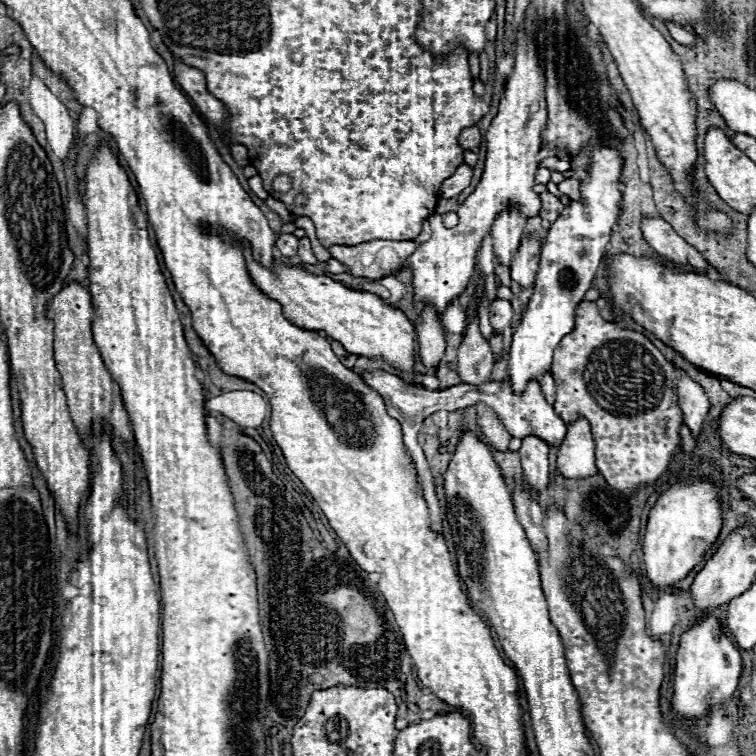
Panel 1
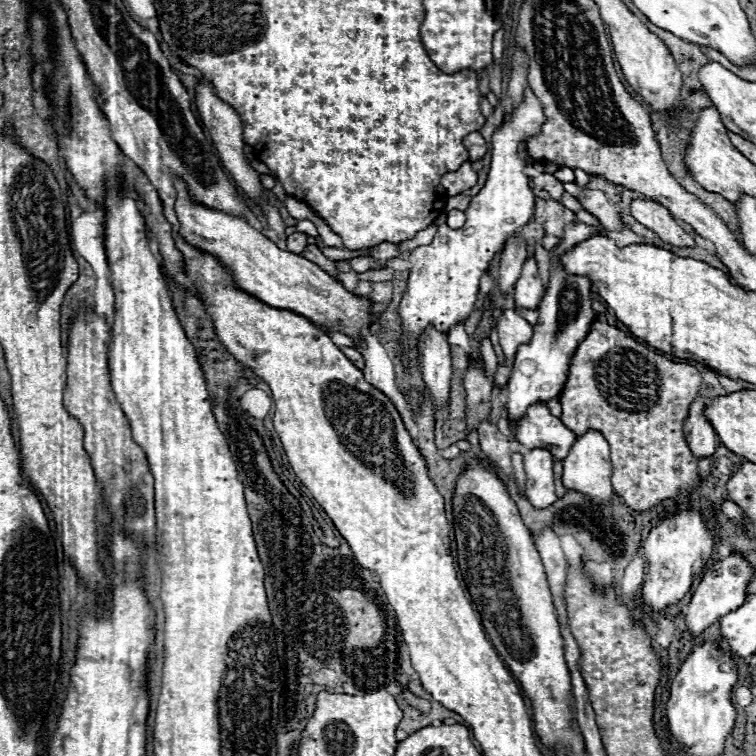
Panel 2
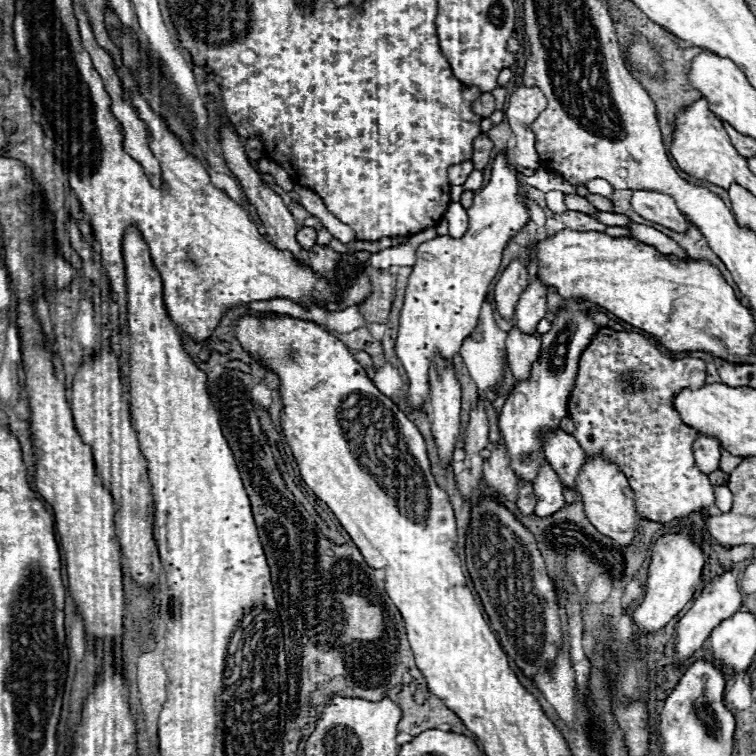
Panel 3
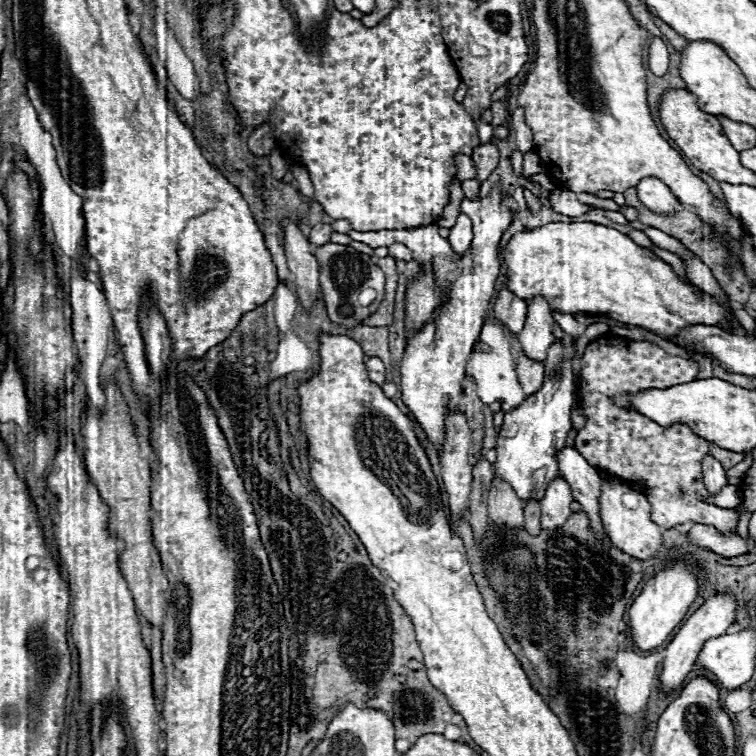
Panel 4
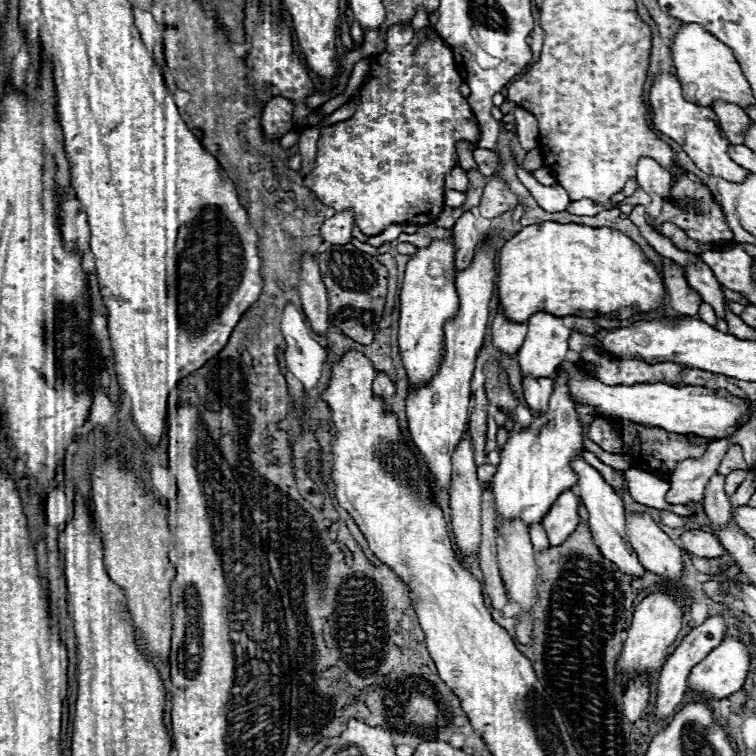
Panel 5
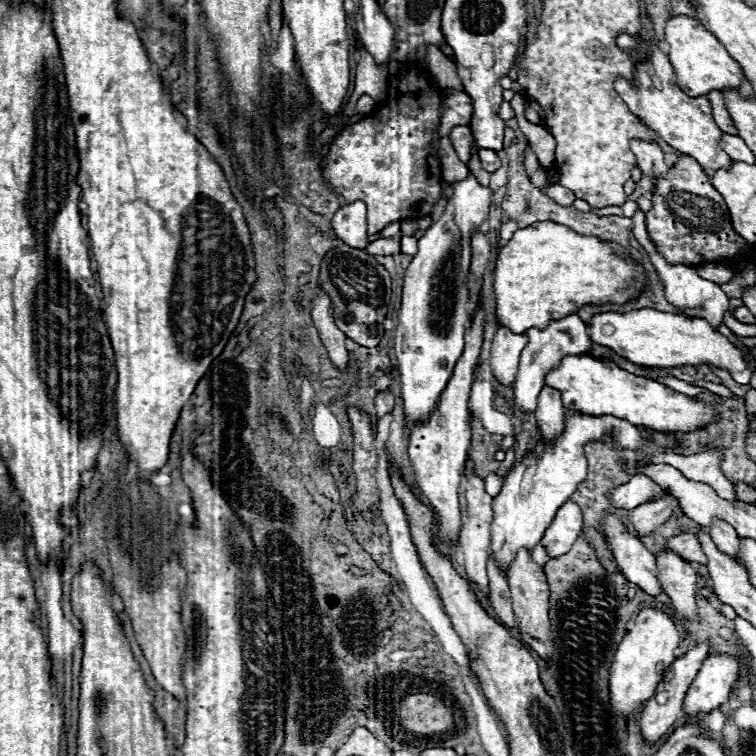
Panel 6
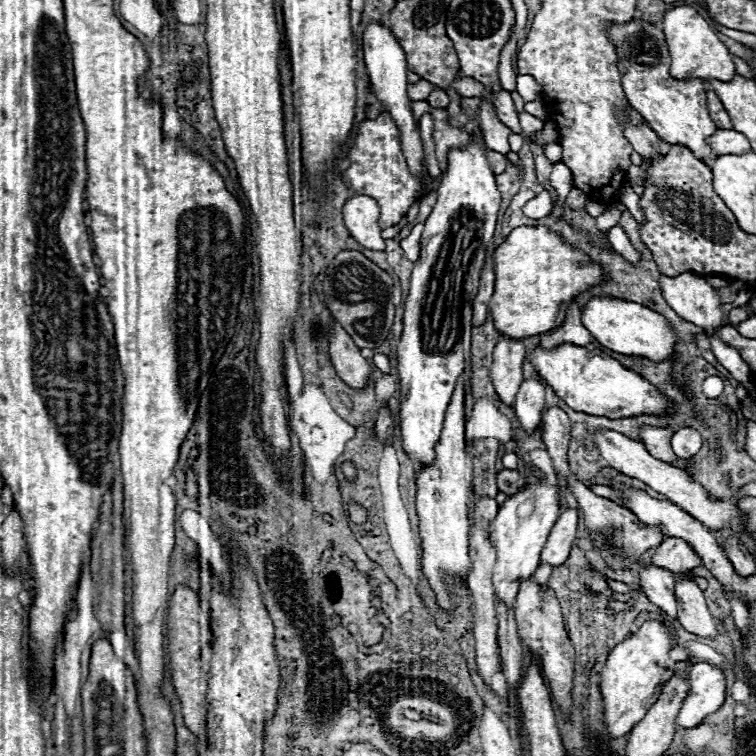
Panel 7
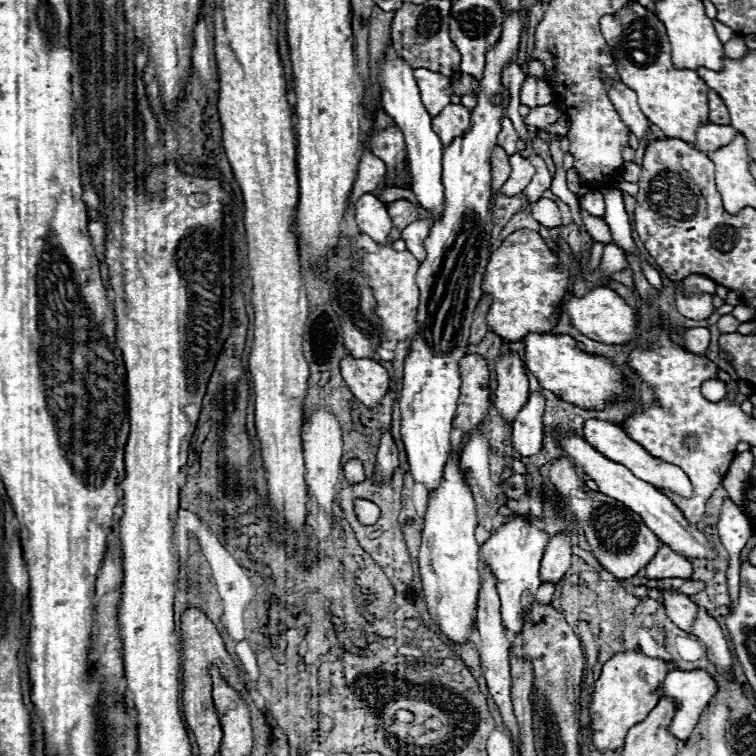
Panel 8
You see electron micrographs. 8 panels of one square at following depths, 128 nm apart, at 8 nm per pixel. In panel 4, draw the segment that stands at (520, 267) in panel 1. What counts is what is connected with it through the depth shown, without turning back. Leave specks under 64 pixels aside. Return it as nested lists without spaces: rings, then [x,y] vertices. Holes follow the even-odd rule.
[[[534,298],[528,304],[528,318],[524,324],[524,330],[518,334],[518,340],[522,344],[522,352],[536,360],[536,362],[546,362],[548,348],[556,342],[556,336],[552,334],[554,328],[554,318],[552,312],[546,304],[544,298]]]

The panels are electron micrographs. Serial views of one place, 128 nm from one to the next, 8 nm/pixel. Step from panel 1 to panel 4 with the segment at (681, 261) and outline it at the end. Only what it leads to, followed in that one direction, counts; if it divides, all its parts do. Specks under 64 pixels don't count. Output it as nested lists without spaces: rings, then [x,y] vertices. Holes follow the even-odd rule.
[[[644,178],[644,180],[640,180],[636,190],[638,190],[640,202],[644,206],[648,206],[652,212],[660,212],[660,214],[676,212],[678,198],[658,178]]]

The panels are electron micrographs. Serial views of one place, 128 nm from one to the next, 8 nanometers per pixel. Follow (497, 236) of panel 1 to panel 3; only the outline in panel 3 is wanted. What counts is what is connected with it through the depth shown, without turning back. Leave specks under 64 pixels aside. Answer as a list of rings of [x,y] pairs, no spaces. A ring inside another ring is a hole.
[[[512,260],[512,264],[502,272],[496,288],[494,288],[494,300],[496,308],[502,314],[502,318],[514,322],[516,304],[522,296],[522,292],[528,286],[528,270],[520,260]]]

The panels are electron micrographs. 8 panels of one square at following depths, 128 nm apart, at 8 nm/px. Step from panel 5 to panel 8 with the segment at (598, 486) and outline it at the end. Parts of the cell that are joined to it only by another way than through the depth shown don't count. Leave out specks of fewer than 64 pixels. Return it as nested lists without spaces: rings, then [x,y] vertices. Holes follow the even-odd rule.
[[[662,590],[662,594],[664,594],[664,608],[668,618],[684,632],[692,632],[692,622],[696,622],[696,614],[698,614],[698,604],[694,604],[684,594],[670,594],[668,590]]]

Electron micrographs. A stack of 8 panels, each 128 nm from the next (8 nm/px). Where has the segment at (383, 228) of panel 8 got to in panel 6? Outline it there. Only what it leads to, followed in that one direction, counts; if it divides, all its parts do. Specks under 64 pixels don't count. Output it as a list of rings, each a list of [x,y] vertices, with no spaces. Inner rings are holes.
[[[356,200],[352,204],[342,206],[332,218],[332,228],[338,240],[352,248],[364,250],[370,244],[366,226],[366,204],[362,200]]]

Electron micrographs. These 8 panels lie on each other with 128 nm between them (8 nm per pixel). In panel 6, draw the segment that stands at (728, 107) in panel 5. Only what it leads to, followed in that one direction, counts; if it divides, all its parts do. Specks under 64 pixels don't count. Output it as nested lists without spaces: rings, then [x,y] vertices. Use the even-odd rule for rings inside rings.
[[[712,90],[712,94],[708,94],[708,100],[712,104],[712,116],[714,116],[718,128],[722,132],[726,132],[726,134],[738,134],[738,130],[734,128],[734,122],[730,118],[730,114],[728,114],[728,110],[724,106],[724,100],[722,100],[720,90]]]

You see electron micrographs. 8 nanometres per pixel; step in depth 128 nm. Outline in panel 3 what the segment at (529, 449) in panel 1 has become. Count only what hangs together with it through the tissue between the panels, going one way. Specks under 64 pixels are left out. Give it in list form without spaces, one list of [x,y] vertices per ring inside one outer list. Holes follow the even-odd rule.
[[[548,462],[542,464],[538,478],[534,480],[534,494],[538,496],[536,516],[540,518],[546,518],[548,514],[556,514],[556,510],[566,506],[564,486]]]

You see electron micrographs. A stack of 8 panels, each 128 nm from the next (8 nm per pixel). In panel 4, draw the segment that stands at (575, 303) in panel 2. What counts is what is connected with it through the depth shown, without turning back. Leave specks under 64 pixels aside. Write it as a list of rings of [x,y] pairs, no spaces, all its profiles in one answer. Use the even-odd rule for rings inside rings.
[[[556,340],[544,364],[544,384],[542,388],[528,396],[524,404],[504,414],[502,432],[498,438],[498,460],[494,462],[496,476],[502,482],[508,482],[520,500],[528,502],[532,498],[544,498],[544,490],[556,478],[560,478],[556,454],[564,448],[564,440],[572,430],[570,408],[574,402],[574,374],[572,374],[572,356],[576,342]]]

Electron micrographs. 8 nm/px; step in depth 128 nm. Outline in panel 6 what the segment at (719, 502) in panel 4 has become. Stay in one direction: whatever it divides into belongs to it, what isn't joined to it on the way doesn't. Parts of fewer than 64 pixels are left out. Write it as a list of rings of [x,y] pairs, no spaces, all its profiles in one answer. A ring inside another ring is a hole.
[[[634,474],[630,482],[610,488],[608,490],[608,500],[612,502],[614,508],[624,508],[624,510],[634,510],[636,506],[652,500],[652,496],[660,494],[660,486],[654,484],[648,476],[644,474]]]

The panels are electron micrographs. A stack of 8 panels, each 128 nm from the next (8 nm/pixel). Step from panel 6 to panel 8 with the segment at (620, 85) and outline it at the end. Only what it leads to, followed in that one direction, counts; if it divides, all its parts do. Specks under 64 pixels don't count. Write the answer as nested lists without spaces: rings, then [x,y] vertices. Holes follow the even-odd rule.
[[[634,2],[620,8],[616,14],[606,14],[600,20],[600,28],[612,50],[620,80],[638,94],[638,104],[646,118],[668,138],[680,138],[692,144],[696,138],[696,128],[708,122],[710,88],[696,74],[696,70],[674,68],[664,24],[654,12]]]

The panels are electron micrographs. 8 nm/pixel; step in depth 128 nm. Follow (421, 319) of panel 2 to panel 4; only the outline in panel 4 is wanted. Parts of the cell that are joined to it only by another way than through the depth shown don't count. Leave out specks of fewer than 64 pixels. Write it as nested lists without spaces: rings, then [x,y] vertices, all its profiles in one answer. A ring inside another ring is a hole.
[[[492,190],[488,198],[482,198],[476,202],[472,200],[460,202],[460,212],[468,214],[474,224],[474,240],[472,240],[470,250],[464,256],[454,254],[448,240],[439,235],[437,223],[412,228],[412,230],[380,230],[380,232],[352,230],[348,234],[352,240],[368,244],[372,248],[392,246],[394,242],[408,246],[412,252],[416,252],[418,256],[416,260],[420,262],[422,268],[428,268],[428,264],[434,264],[436,282],[446,292],[446,302],[442,304],[440,312],[420,332],[408,338],[408,346],[400,364],[402,400],[408,406],[408,410],[414,414],[426,438],[434,444],[438,452],[446,436],[446,428],[444,428],[446,416],[450,412],[460,410],[462,380],[466,376],[466,364],[480,336],[482,322],[494,294],[494,282],[500,272],[498,244],[506,228],[512,224],[512,216],[514,216],[514,212],[504,208],[502,200],[504,200],[504,194],[500,190]]]

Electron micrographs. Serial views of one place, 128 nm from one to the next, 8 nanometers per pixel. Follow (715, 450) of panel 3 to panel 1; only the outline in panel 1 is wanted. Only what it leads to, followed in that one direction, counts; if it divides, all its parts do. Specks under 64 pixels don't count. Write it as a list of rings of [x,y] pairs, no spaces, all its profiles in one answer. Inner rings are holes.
[[[678,370],[678,372],[680,372],[680,380],[678,380],[678,404],[682,408],[686,426],[690,428],[692,436],[698,438],[700,432],[702,432],[702,428],[704,428],[708,410],[710,410],[708,396],[704,394],[704,390],[686,372],[682,372],[682,370]]]

